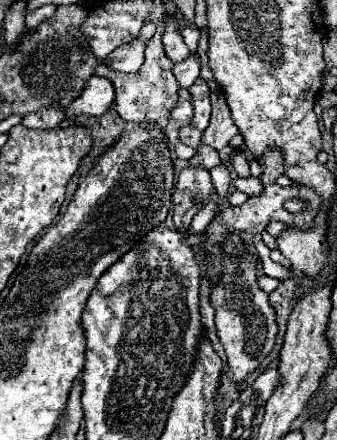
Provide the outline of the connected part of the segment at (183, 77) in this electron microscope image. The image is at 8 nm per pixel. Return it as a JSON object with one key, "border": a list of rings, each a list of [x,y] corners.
{"border":[[[190,56],[188,60],[174,64],[174,76],[176,76],[176,82],[180,88],[190,88],[196,82],[196,78],[200,76],[198,56]]]}

